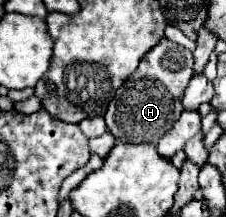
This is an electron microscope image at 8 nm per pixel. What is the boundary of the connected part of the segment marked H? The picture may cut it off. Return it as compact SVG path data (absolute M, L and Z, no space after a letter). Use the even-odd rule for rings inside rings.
M163 37L149 53L145 53L137 71L125 81L125 85L117 89L105 113L107 131L121 143L157 145L163 133L169 131L177 121L177 117L181 115L183 111L181 97L191 77L193 77L191 51Z

